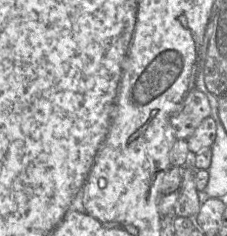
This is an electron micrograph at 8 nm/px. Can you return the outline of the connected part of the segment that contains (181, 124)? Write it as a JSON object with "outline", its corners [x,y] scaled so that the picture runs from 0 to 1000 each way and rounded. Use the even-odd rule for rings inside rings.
{"outline":[[[859,369],[806,453],[753,492],[749,517],[771,581],[824,593],[890,513],[925,492],[930,453],[912,407]]]}

